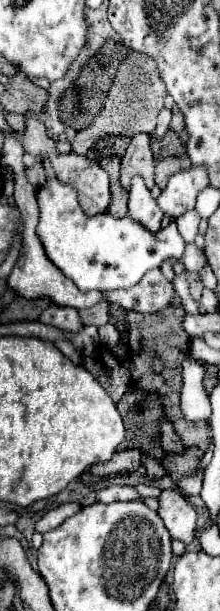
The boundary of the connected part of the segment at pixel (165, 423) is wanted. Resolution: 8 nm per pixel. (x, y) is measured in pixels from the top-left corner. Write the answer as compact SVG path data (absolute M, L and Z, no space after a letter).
M162 419L162 447L166 453L184 453L186 447L184 443L180 441L180 437L176 435L172 423L168 419Z

